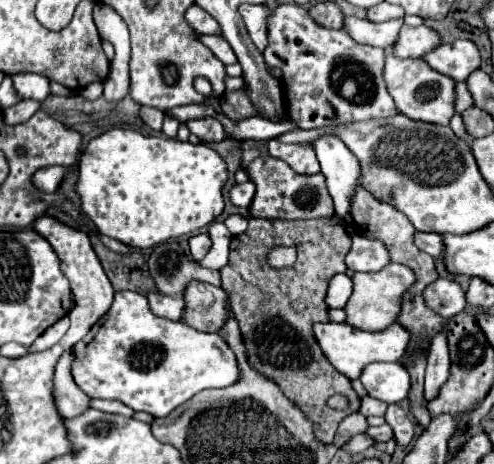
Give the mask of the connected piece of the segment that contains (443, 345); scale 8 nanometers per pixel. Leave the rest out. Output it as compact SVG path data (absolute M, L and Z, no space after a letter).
M437 332L431 338L431 348L427 356L427 372L425 372L425 398L433 400L437 396L441 384L449 378L449 350L445 332Z

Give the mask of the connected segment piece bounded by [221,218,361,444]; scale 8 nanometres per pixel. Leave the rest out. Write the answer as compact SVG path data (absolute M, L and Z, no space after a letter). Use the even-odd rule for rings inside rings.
M251 218L247 232L233 238L229 264L221 270L223 288L231 296L231 310L233 310L235 320L239 322L239 328L241 328L241 334L243 334L245 346L247 346L249 364L257 372L275 380L277 386L285 392L285 396L289 396L289 400L293 400L303 412L307 412L309 418L313 418L313 422L317 424L317 438L325 440L329 444L335 438L339 422L345 416L359 410L361 398L351 388L351 380L347 376L343 376L341 372L337 372L329 364L329 360L323 356L323 352L313 336L313 324L329 320L329 306L325 304L327 284L335 274L347 270L345 254L349 252L349 248L351 248L351 236L345 232L345 228L341 228L331 218L325 218L325 220L275 220L275 222ZM275 246L297 246L297 262L289 268L271 268L267 264L267 254ZM337 392L341 392L349 398L349 402L351 402L349 410L337 412L327 406L327 398Z

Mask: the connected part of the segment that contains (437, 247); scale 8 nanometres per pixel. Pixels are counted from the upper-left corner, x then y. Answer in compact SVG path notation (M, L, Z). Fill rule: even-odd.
M415 232L415 244L417 244L417 248L431 254L433 258L443 258L443 236L441 234Z

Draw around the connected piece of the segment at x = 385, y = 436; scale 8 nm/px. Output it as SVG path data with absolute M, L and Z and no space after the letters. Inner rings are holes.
M383 424L383 426L377 426L377 428L369 428L367 434L373 436L377 442L387 442L387 440L393 438L393 428L389 424Z

